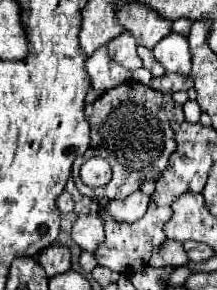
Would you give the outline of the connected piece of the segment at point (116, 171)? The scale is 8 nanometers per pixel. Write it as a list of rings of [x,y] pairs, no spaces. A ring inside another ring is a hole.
[[[126,82],[108,92],[104,92],[96,102],[86,104],[84,116],[90,122],[92,142],[84,156],[80,156],[72,166],[74,184],[80,184],[80,164],[90,156],[104,156],[112,166],[112,180],[102,188],[84,188],[76,186],[82,194],[90,198],[126,198],[140,188],[146,180],[156,180],[168,166],[168,158],[176,148],[174,130],[170,122],[182,122],[182,106],[172,100],[172,94],[156,92],[140,82]]]

